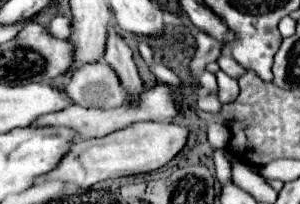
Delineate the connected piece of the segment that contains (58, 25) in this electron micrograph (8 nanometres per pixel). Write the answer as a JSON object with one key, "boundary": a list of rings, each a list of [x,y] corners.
{"boundary":[[[63,16],[53,18],[47,30],[49,30],[49,34],[51,34],[53,38],[67,38],[69,32],[71,32],[71,30],[69,30],[69,18],[63,18]]]}

